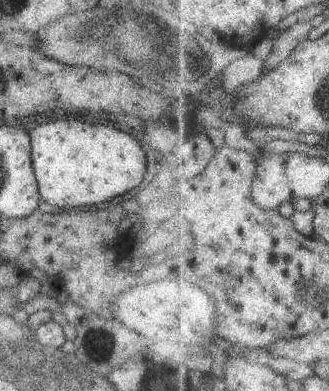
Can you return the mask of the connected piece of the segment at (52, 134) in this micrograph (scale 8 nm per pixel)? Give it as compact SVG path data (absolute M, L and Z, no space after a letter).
M56 119L36 125L29 131L31 164L37 181L39 199L62 209L86 209L115 202L115 199L137 185L148 185L155 173L148 173L148 159L139 143L126 131L87 119Z

